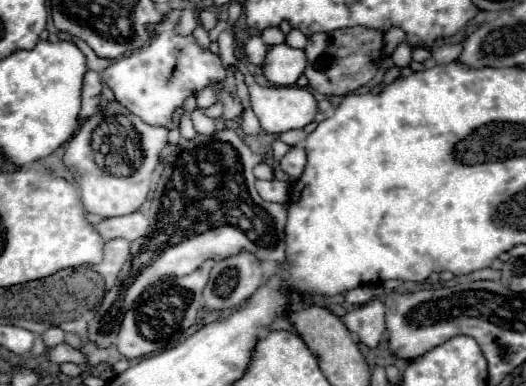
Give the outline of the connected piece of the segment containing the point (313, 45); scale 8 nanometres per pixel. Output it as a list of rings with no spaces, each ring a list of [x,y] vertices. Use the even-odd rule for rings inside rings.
[[[345,28],[337,32],[321,32],[307,38],[305,54],[307,54],[307,68],[305,76],[309,80],[309,86],[325,96],[347,96],[355,92],[357,88],[365,86],[373,80],[373,76],[379,70],[381,64],[381,44],[383,34],[377,30],[367,28]]]

